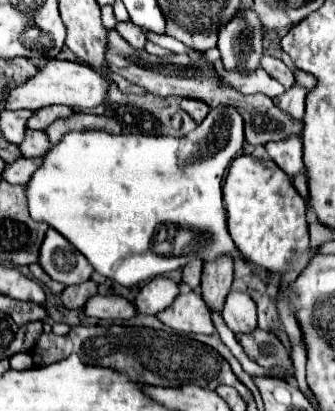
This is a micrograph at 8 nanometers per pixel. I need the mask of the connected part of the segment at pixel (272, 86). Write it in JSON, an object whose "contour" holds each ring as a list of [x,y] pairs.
{"contour":[[[221,59],[215,61],[215,69],[223,83],[233,85],[241,93],[265,93],[271,99],[285,93],[285,87],[281,83],[277,83],[275,79],[271,79],[263,69],[257,69],[251,73],[249,71],[233,71],[233,69],[225,69]]]}

